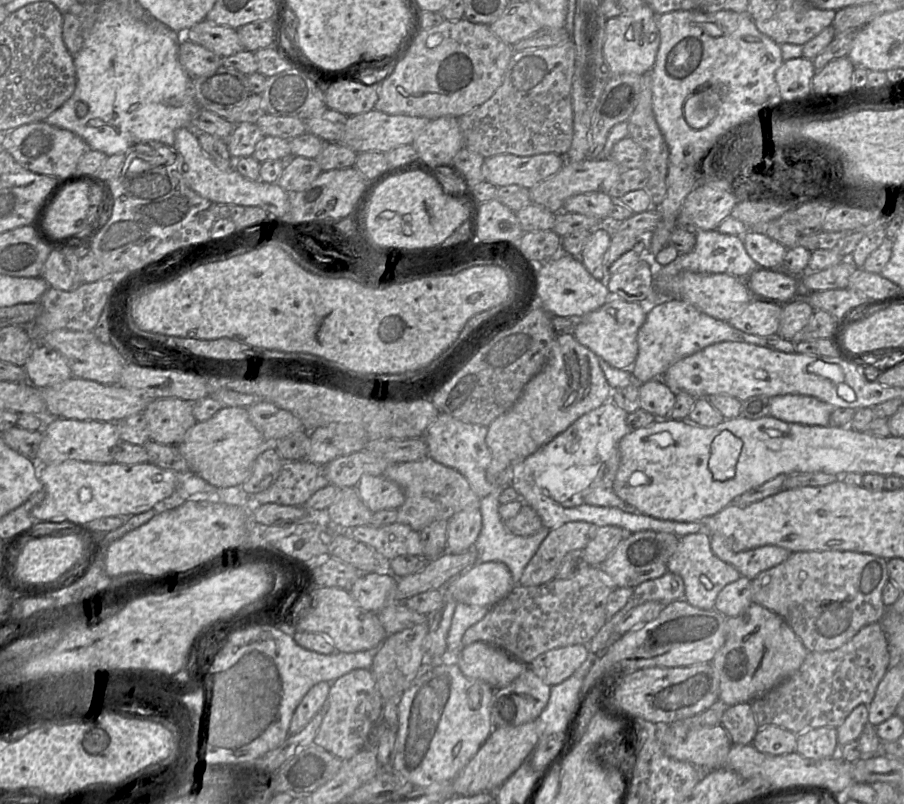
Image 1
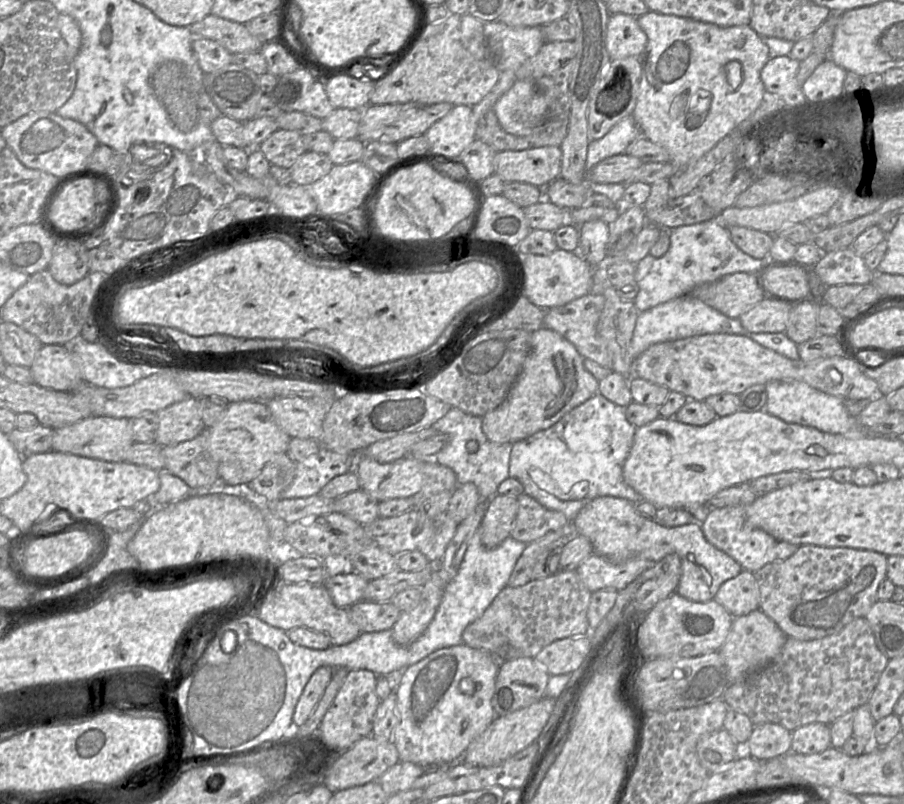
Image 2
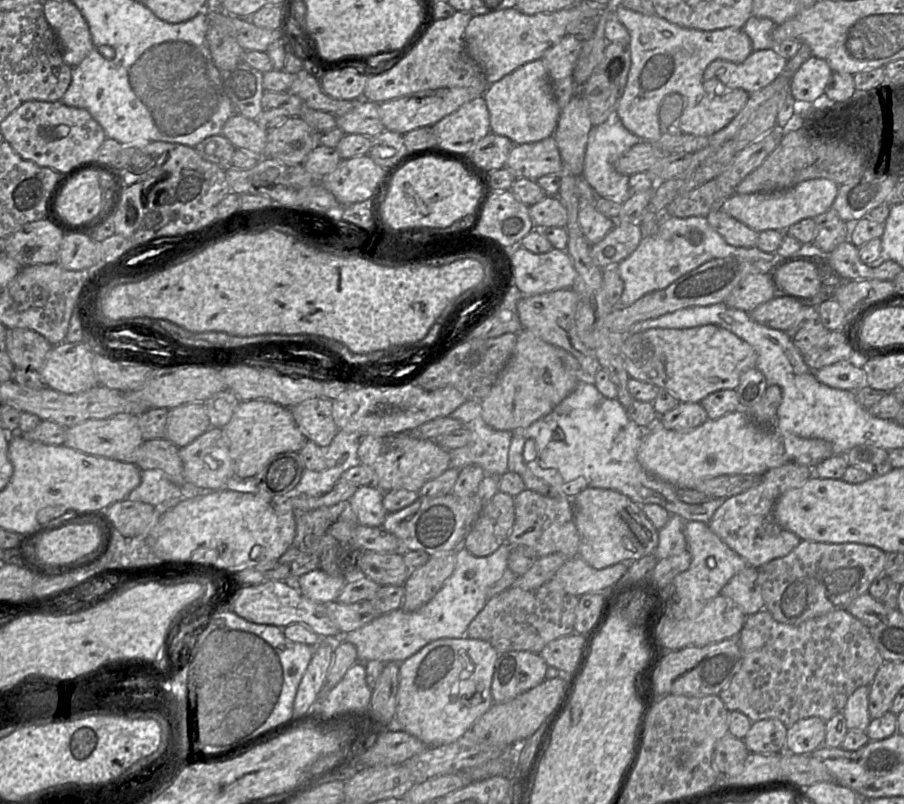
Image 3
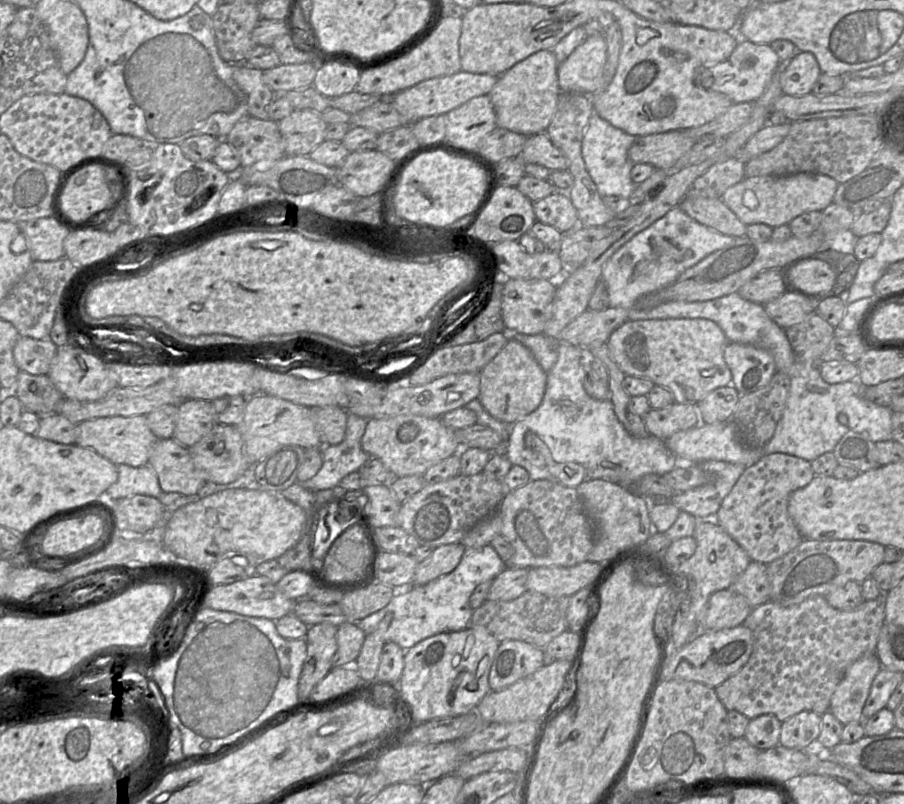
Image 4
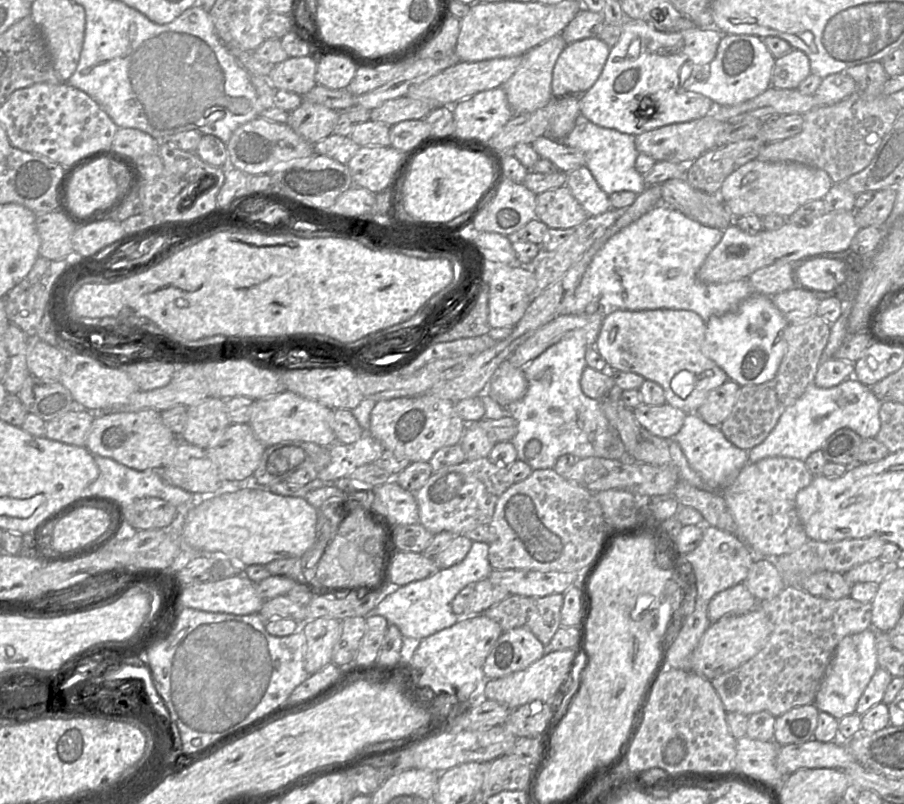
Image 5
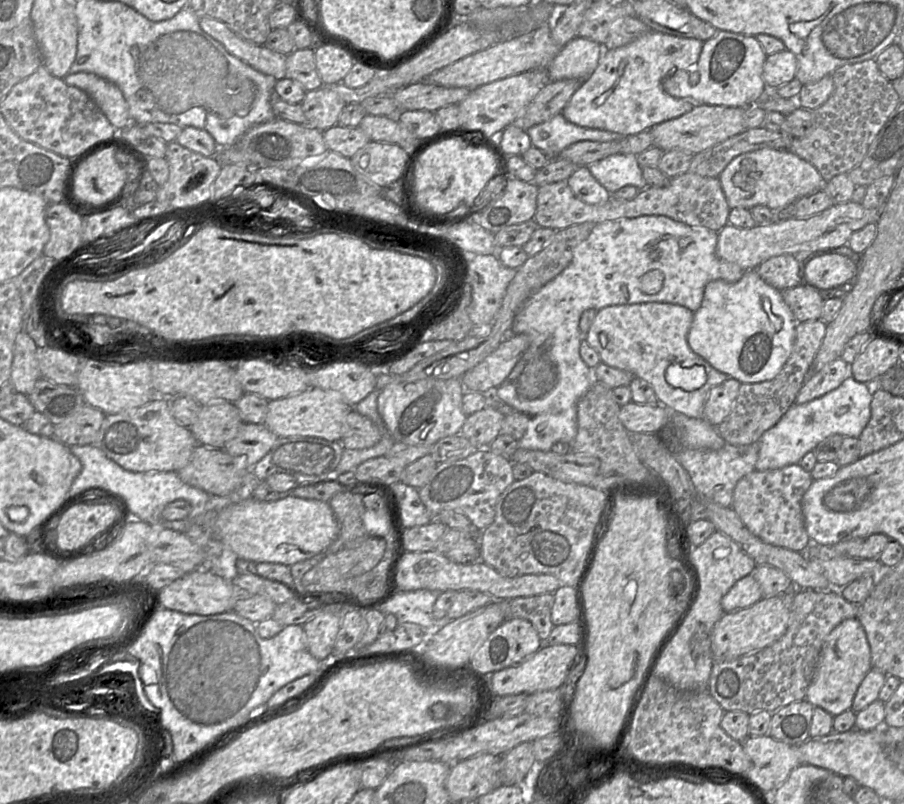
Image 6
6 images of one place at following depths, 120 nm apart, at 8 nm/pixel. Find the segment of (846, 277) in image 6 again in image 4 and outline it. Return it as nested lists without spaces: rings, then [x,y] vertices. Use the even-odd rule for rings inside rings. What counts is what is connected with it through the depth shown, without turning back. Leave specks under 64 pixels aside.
[[[806,257],[797,262],[789,271],[791,285],[807,293],[827,294],[836,281],[836,273],[827,262]]]

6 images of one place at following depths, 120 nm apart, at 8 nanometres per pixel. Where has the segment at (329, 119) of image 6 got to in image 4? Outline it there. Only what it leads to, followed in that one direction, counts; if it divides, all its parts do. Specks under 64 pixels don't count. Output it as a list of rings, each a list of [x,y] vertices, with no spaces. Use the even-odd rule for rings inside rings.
[[[309,109],[294,110],[277,123],[284,140],[285,156],[308,156],[325,141],[327,124],[321,113]]]

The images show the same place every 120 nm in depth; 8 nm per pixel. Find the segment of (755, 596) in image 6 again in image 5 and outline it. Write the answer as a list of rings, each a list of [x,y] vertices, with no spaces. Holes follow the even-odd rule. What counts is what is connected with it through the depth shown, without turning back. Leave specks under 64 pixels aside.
[[[742,582],[717,593],[708,604],[708,617],[711,622],[723,616],[749,612],[758,606],[758,600]]]

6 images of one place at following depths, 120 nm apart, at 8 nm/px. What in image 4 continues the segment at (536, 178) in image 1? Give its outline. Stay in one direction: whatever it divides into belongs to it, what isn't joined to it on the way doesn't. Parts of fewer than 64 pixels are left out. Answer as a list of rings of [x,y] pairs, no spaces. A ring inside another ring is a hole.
[[[546,133],[529,136],[519,155],[522,164],[534,163],[551,171],[568,170],[565,155],[551,142]]]

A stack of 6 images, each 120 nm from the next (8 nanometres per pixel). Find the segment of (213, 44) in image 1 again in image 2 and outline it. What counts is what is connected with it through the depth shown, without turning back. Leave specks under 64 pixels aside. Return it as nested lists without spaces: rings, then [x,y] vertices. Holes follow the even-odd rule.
[[[209,14],[189,28],[194,37],[214,40],[232,54],[258,52],[263,46],[263,43],[249,32],[245,24],[213,14]]]

